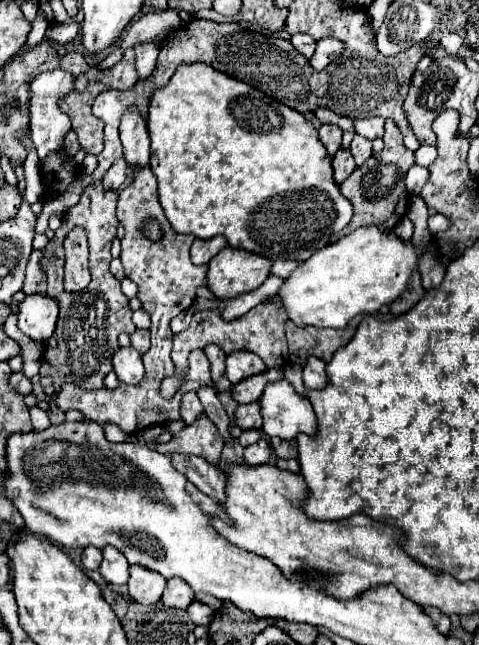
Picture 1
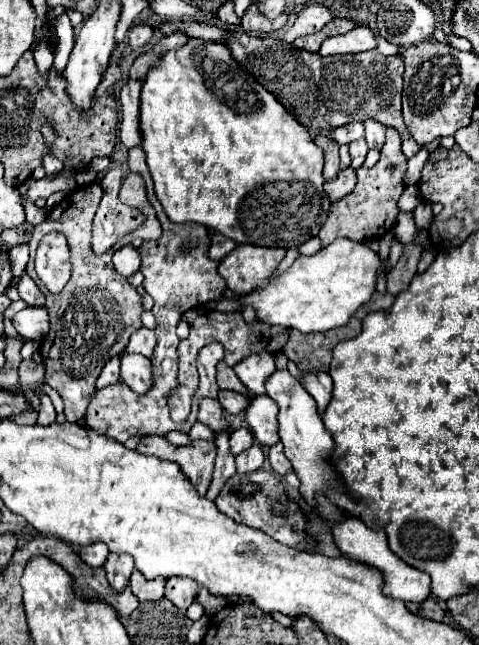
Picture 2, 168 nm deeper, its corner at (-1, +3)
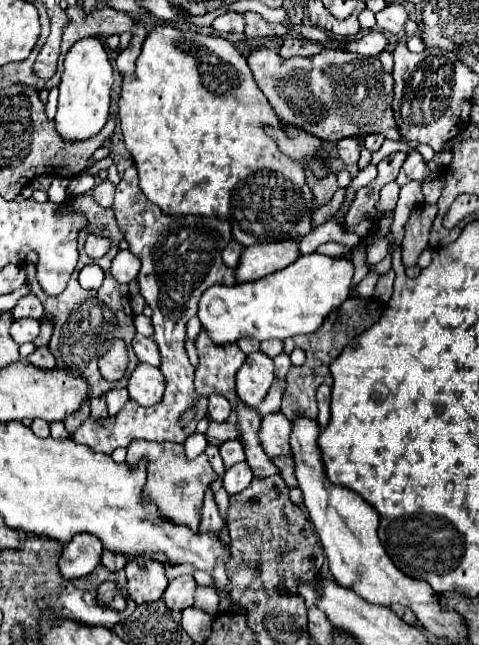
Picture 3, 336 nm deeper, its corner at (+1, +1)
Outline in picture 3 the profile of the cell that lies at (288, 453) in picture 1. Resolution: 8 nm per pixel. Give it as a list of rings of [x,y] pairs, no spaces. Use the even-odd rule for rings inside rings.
[[[277,457],[273,459],[273,463],[281,469],[281,477],[287,483],[287,487],[297,487],[297,479],[295,479],[295,463],[291,461],[291,457]]]

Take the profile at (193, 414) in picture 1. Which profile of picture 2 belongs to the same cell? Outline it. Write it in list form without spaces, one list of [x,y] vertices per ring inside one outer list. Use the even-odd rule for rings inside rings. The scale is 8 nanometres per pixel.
[[[199,399],[199,413],[197,413],[197,421],[207,425],[211,431],[221,431],[221,429],[229,429],[229,423],[225,419],[225,415],[221,415],[221,403],[215,399]]]

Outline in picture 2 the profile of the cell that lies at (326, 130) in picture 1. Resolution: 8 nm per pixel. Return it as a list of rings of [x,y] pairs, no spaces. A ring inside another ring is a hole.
[[[315,135],[315,143],[325,151],[325,167],[323,167],[325,179],[335,179],[339,171],[339,143],[325,135]]]

